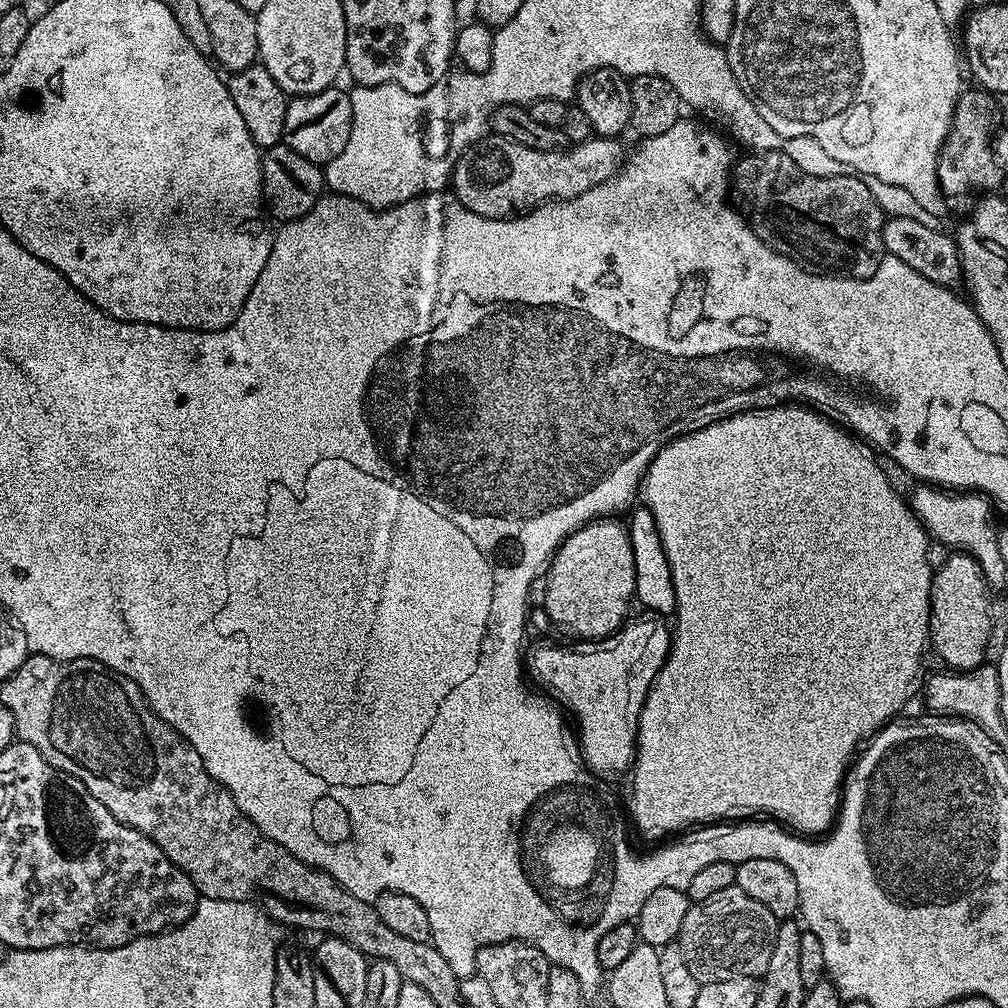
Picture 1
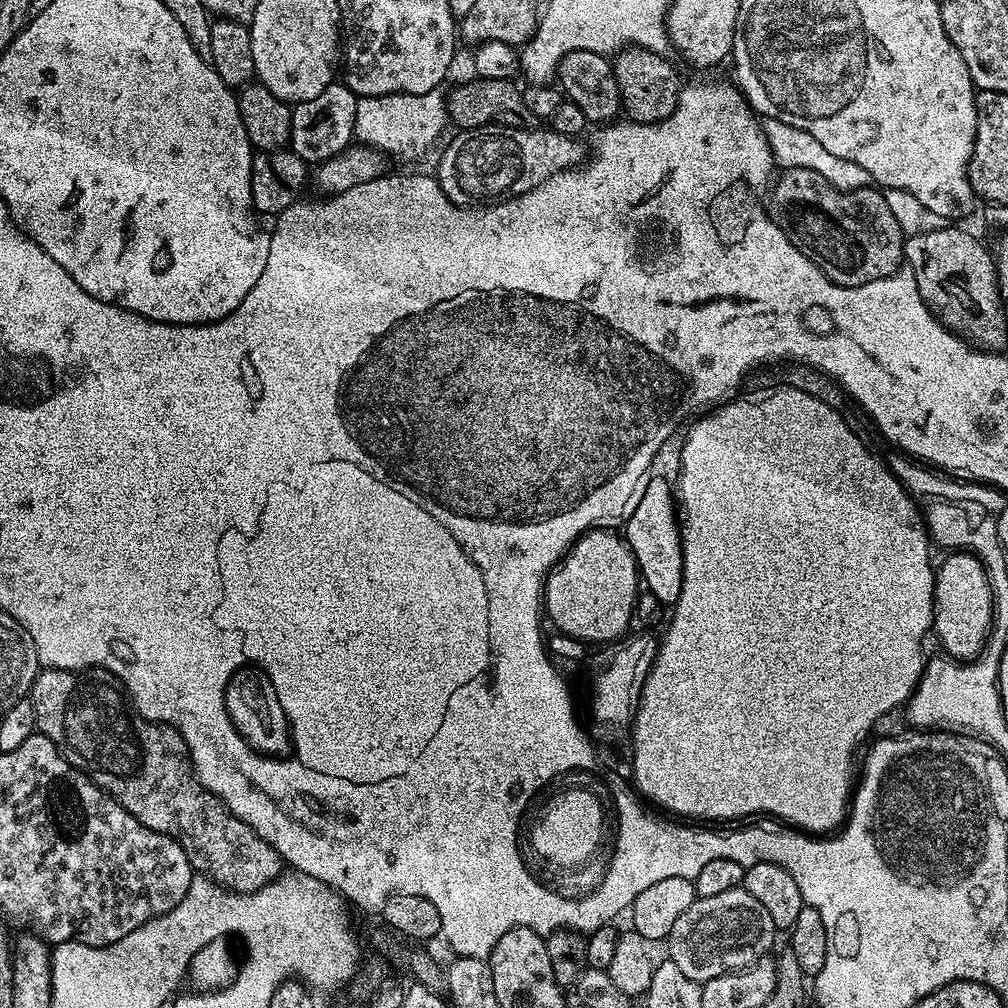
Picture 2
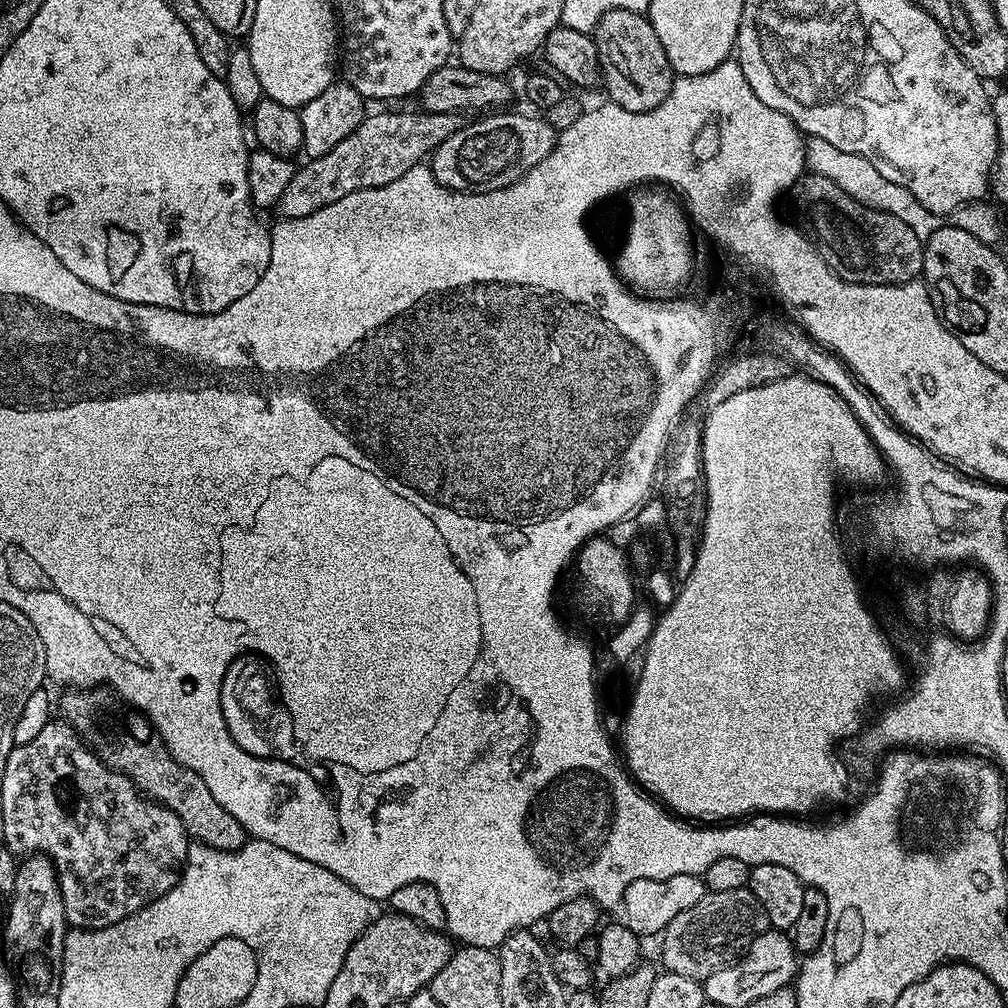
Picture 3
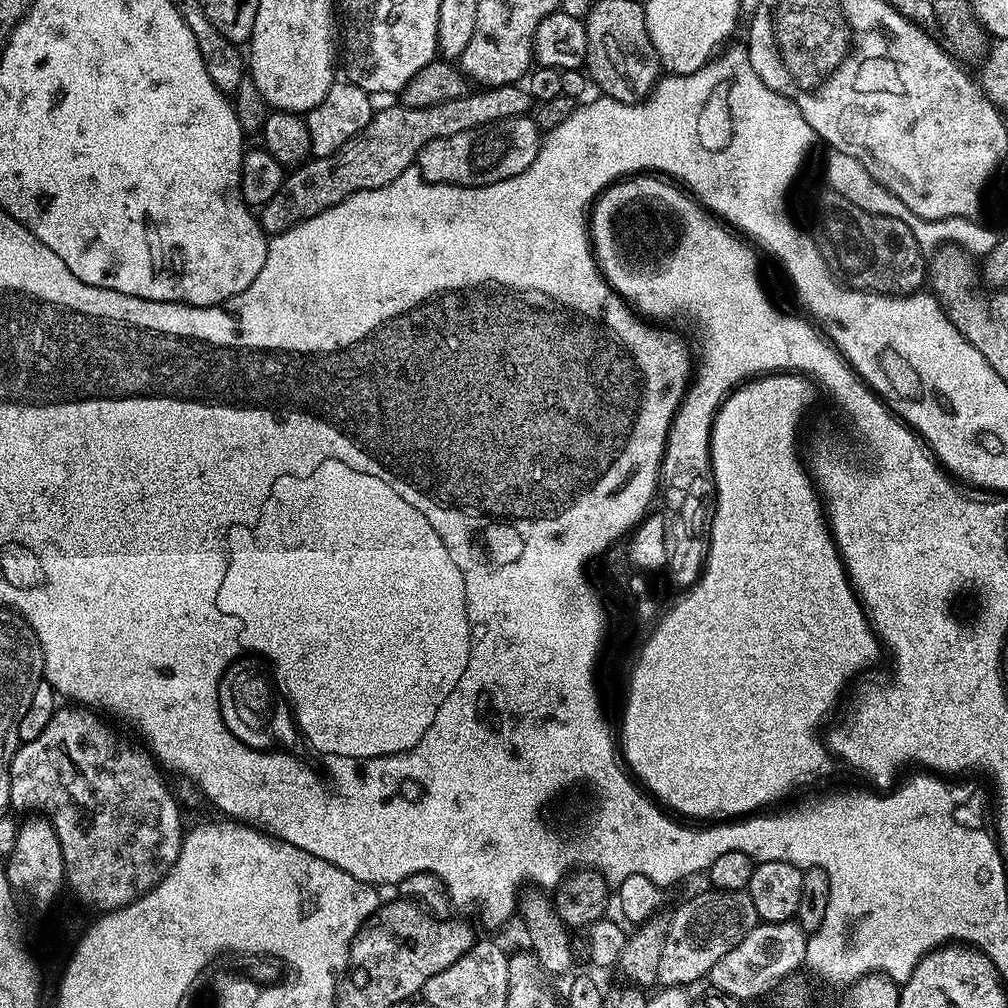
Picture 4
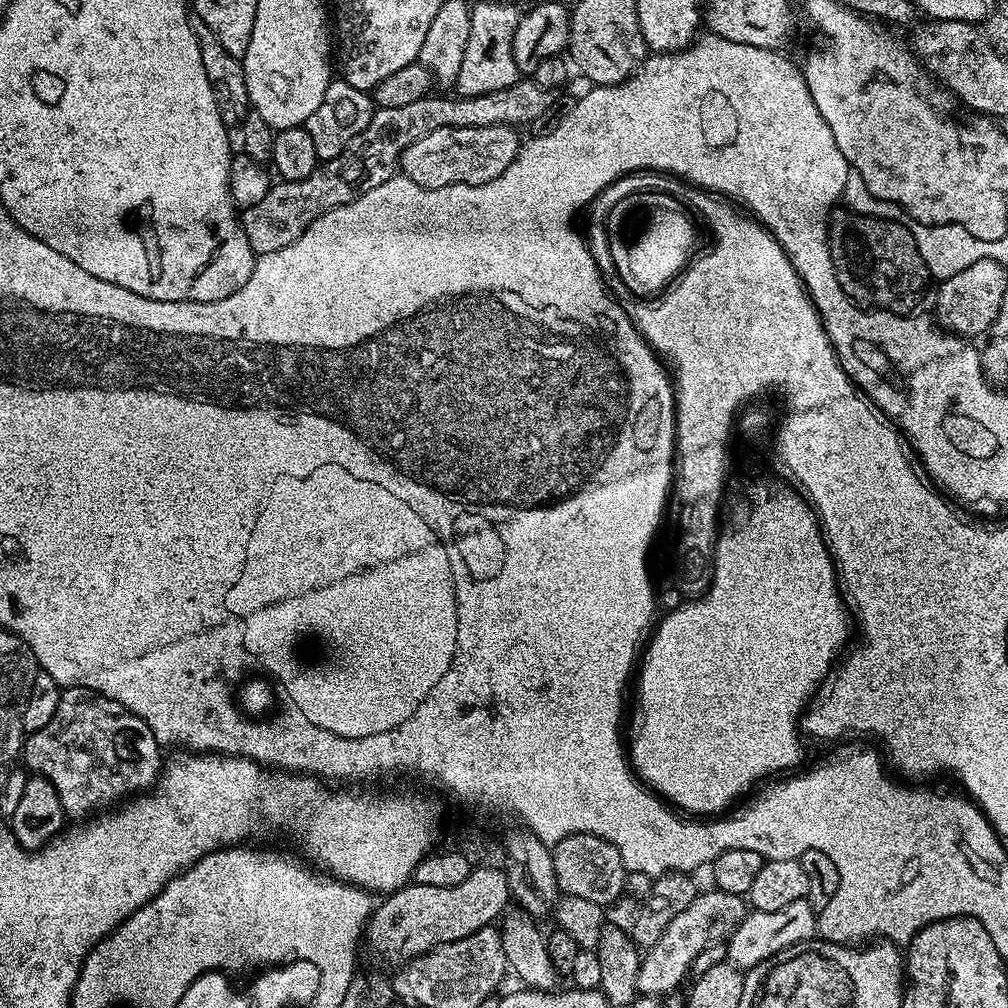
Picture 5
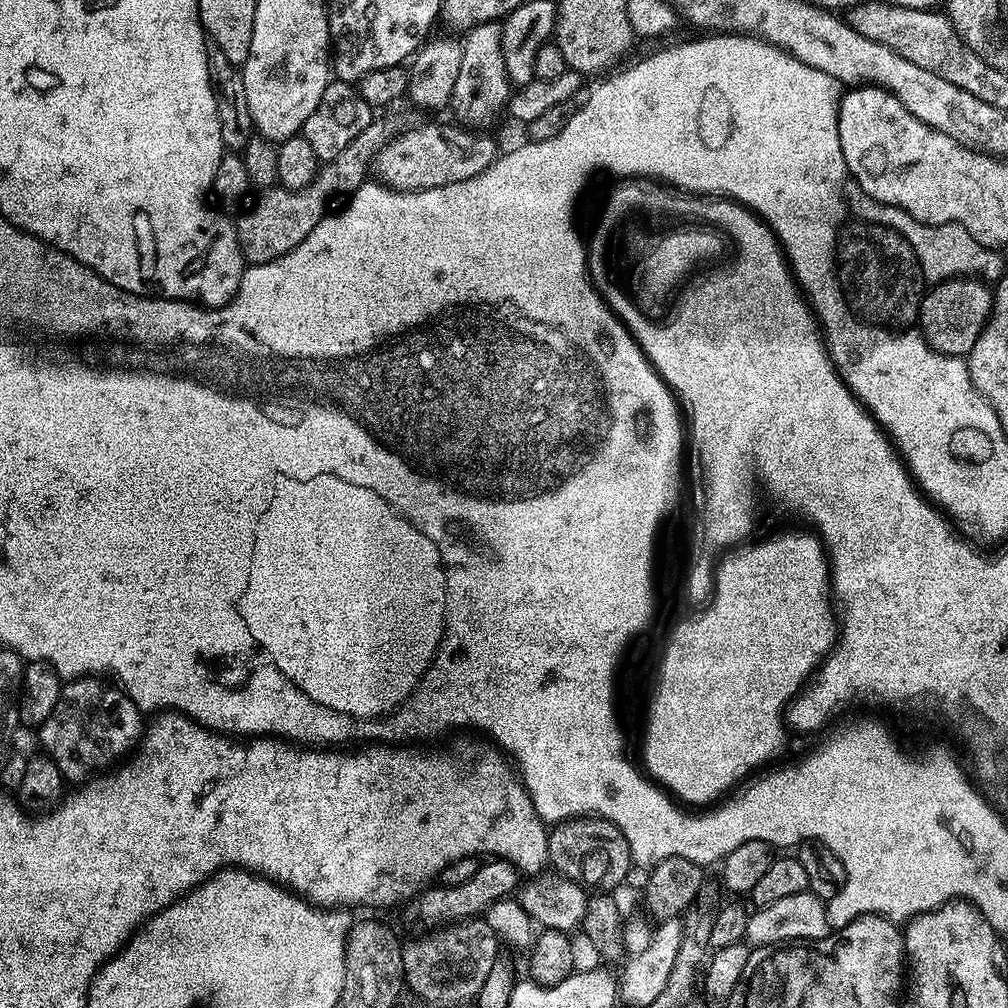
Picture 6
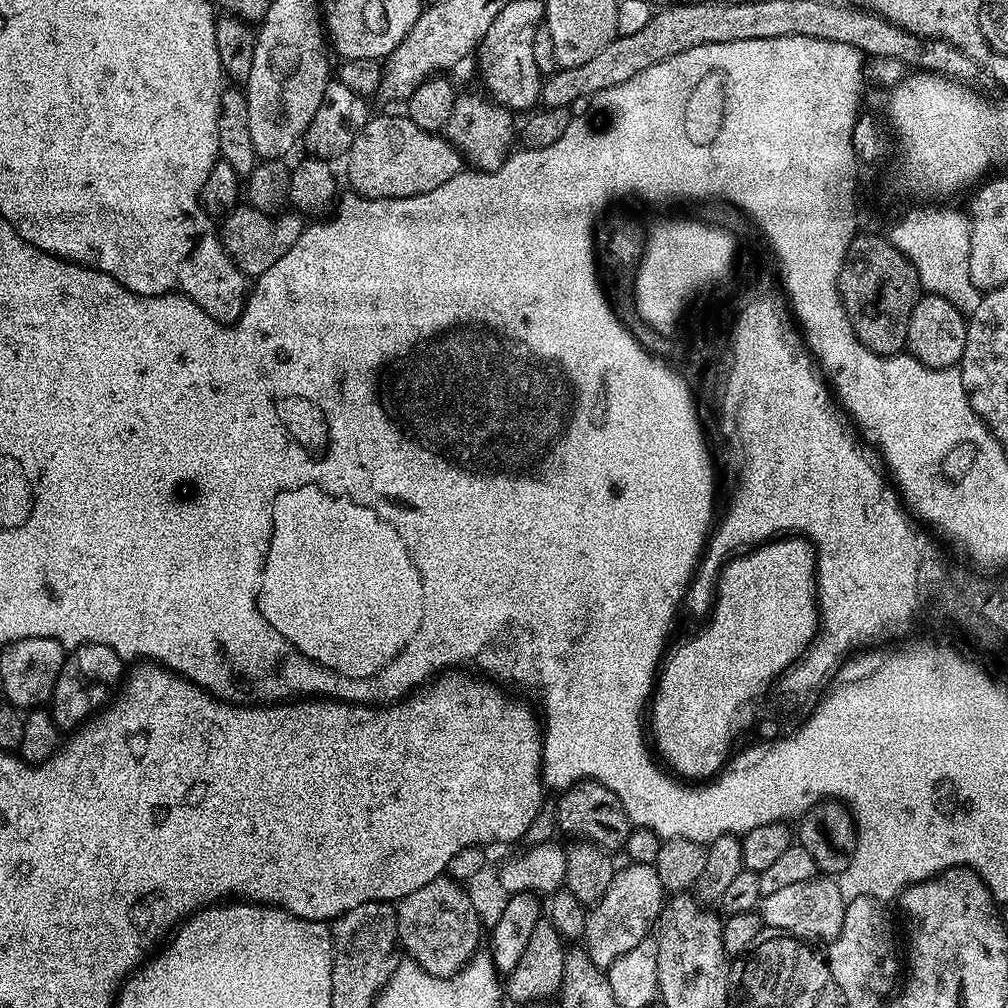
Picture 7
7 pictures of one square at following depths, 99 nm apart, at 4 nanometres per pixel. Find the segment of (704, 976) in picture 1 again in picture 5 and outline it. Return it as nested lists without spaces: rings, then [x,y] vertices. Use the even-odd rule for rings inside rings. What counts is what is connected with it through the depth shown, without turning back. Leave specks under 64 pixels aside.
[[[719,890],[711,891],[701,891],[697,894],[694,902],[690,902],[690,906],[686,906],[686,910],[682,910],[682,914],[675,916],[664,927],[662,938],[658,938],[658,942],[654,942],[654,946],[643,953],[640,961],[640,969],[637,974],[636,990],[639,995],[664,998],[669,994],[675,993],[677,991],[676,986],[683,980],[684,974],[692,972],[692,964],[698,958],[698,954],[702,954],[702,950],[706,950],[708,944],[723,941],[725,938],[731,936],[732,931],[744,921],[746,915],[745,897],[726,894]]]

